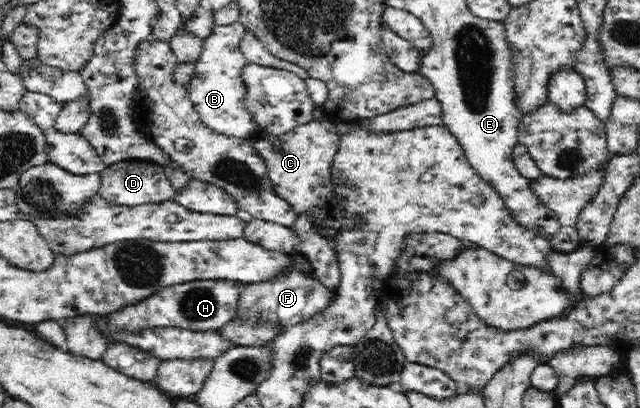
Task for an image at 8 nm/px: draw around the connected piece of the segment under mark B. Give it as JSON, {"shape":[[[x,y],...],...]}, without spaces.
{"shape":[[[238,21],[228,26],[215,26],[212,34],[203,41],[200,56],[196,61],[196,73],[187,88],[189,99],[200,120],[216,134],[227,134],[237,138],[254,138],[254,121],[246,109],[242,109],[244,85],[241,69],[247,64],[240,44],[245,27]]]}

